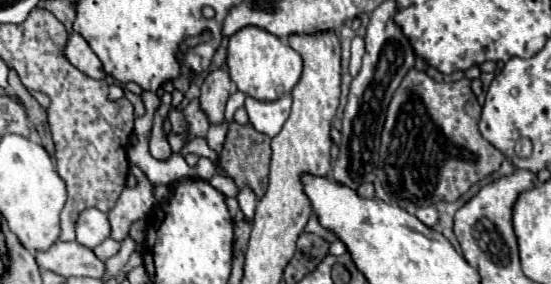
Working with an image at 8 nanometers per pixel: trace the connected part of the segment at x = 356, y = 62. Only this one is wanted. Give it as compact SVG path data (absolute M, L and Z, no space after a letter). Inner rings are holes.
M355 36L353 42L351 42L351 66L349 66L351 74L361 68L361 56L363 56L363 52L365 52L365 42L363 42L361 36Z

